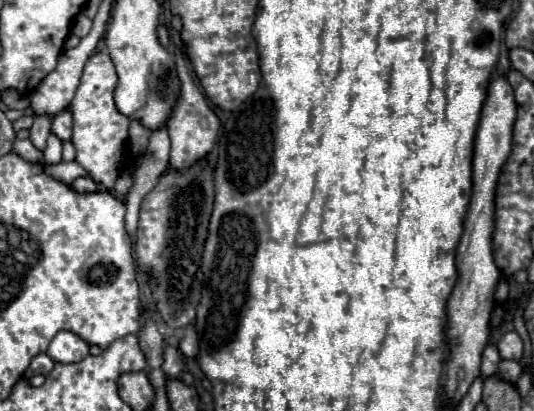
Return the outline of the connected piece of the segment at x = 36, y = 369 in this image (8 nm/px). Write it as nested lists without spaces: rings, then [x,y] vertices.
[[[38,354],[38,356],[30,362],[28,370],[24,372],[24,378],[30,378],[30,376],[34,376],[34,374],[48,374],[52,368],[54,368],[54,360],[52,360],[48,354]]]

